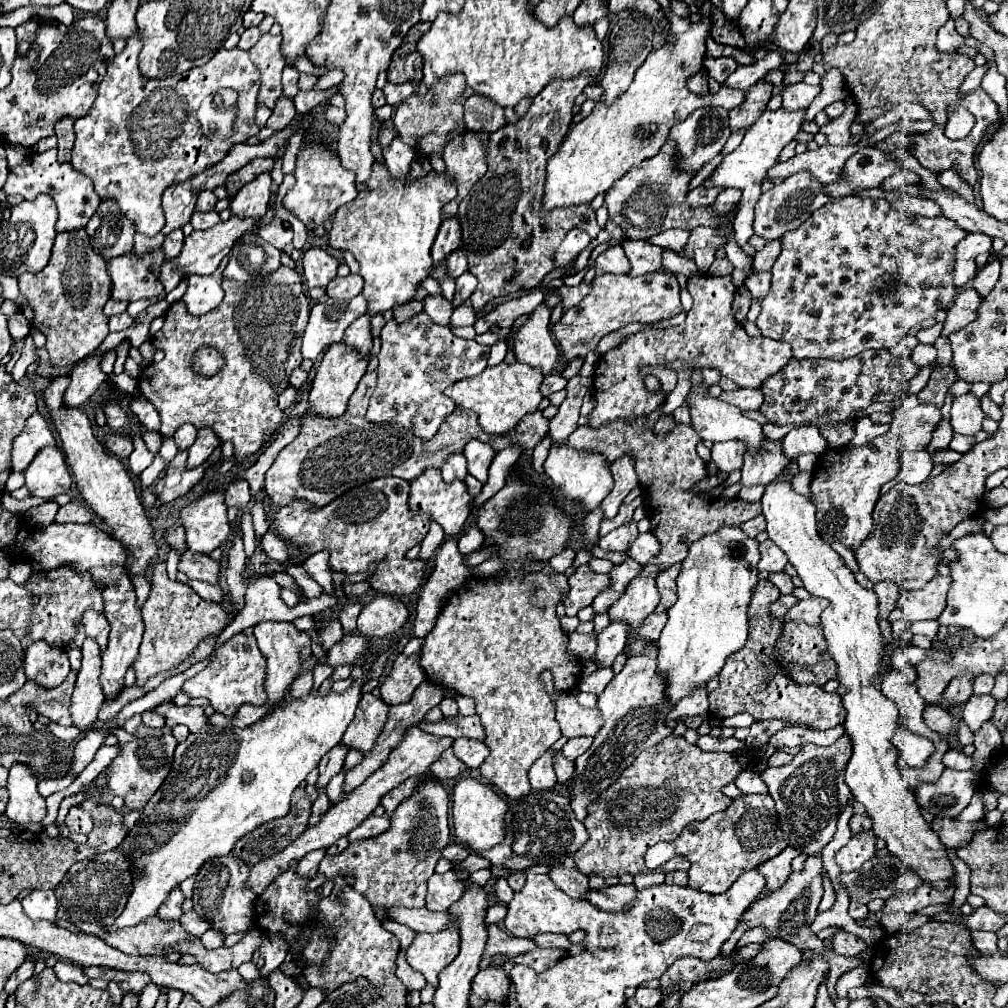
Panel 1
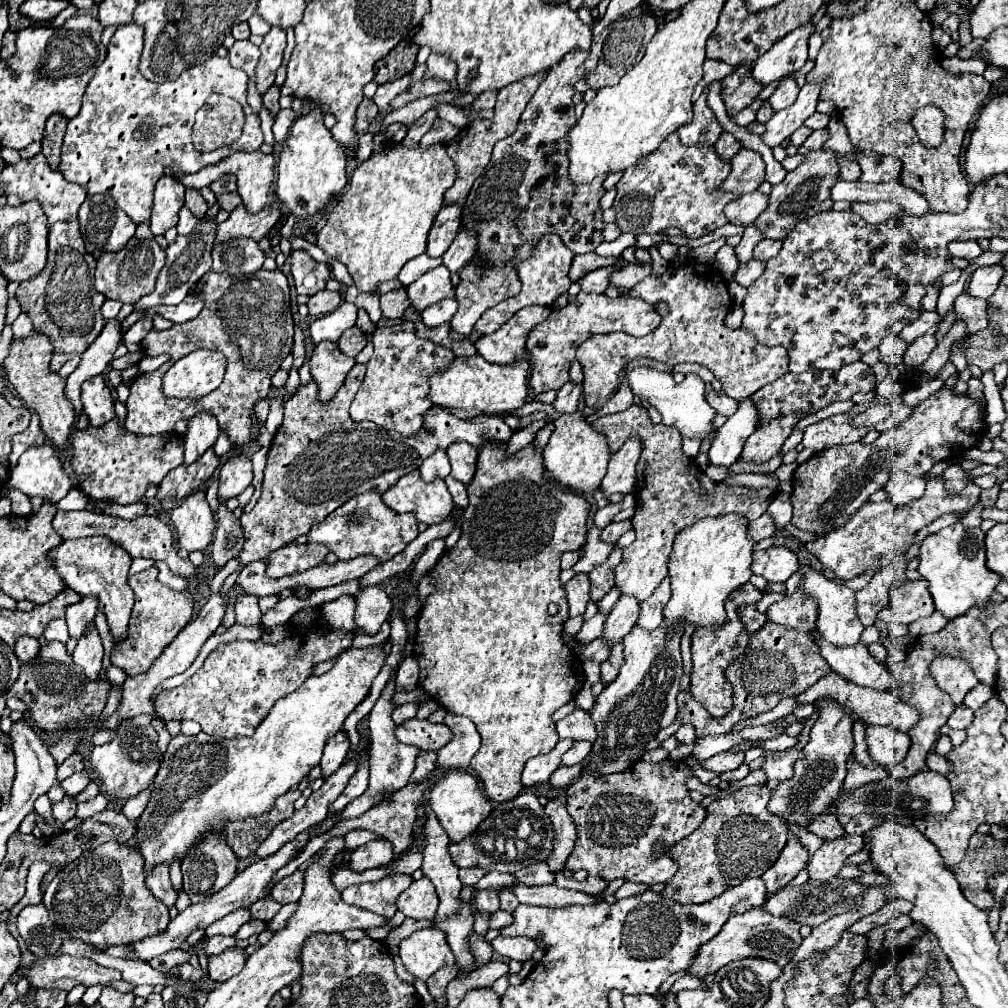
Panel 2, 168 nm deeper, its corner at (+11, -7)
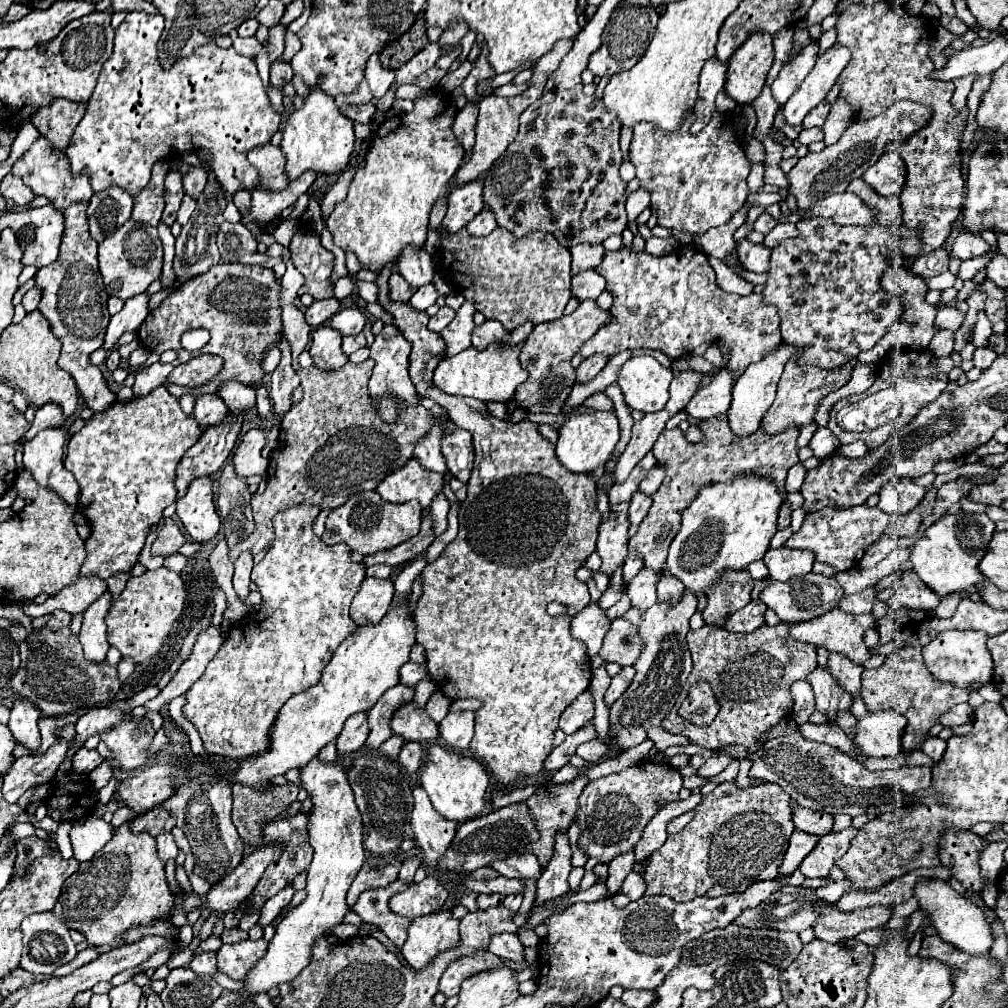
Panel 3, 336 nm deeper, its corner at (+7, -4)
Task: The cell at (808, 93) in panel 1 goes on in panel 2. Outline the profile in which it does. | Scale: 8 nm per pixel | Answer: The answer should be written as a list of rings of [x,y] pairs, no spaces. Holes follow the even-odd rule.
[[[790,75],[790,77],[784,77],[784,79],[780,81],[780,85],[778,85],[778,89],[774,91],[774,95],[770,97],[772,109],[774,109],[774,111],[780,111],[780,109],[784,109],[784,107],[794,105],[794,101],[796,101],[796,97],[798,97],[798,91],[800,91],[800,89],[798,89],[794,77],[792,77],[792,75]]]

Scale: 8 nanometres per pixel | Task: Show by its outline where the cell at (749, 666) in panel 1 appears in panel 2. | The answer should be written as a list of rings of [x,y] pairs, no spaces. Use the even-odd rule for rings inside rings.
[[[752,583],[742,585],[736,593],[732,593],[732,597],[728,597],[728,605],[726,605],[726,613],[728,613],[728,621],[724,623],[724,629],[720,629],[720,633],[708,633],[708,629],[700,629],[700,633],[696,633],[696,637],[692,637],[692,663],[694,663],[694,673],[692,673],[692,697],[712,715],[712,717],[724,717],[730,713],[730,709],[734,707],[734,699],[732,699],[732,685],[726,679],[726,669],[734,663],[736,657],[740,657],[750,641],[750,631],[746,629],[746,625],[742,623],[742,619],[738,617],[738,609],[750,603],[758,603],[762,599],[762,591],[758,591]]]

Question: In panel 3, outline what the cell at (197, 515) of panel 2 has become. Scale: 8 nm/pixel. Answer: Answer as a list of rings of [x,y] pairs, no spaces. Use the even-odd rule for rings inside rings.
[[[208,476],[196,478],[184,498],[176,500],[176,514],[196,542],[208,542],[218,534],[220,516],[214,508],[212,480]]]

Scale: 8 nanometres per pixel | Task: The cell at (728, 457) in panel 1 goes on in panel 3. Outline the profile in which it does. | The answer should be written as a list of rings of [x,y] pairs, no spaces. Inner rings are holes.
[[[782,342],[776,350],[764,354],[764,358],[762,358],[760,362],[750,364],[750,366],[740,374],[740,378],[738,378],[736,384],[734,384],[732,404],[730,404],[730,410],[728,410],[730,428],[732,428],[732,432],[734,432],[736,436],[744,436],[744,434],[756,432],[756,426],[760,426],[764,414],[768,412],[768,408],[770,408],[772,402],[774,402],[776,386],[778,386],[780,374],[784,372],[786,362],[788,362],[788,358],[792,358],[794,352],[796,352],[796,346],[790,346],[790,344],[784,344],[784,342]]]

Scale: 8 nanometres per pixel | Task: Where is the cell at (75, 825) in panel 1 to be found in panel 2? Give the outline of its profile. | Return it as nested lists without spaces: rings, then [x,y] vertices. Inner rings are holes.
[[[64,797],[60,803],[52,805],[52,815],[54,815],[54,827],[64,831],[64,823],[72,817],[76,817],[76,801],[72,797]]]

